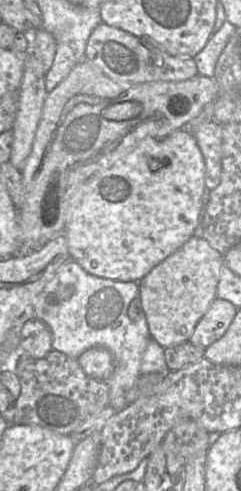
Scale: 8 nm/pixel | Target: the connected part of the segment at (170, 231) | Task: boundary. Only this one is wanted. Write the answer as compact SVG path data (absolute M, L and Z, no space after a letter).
M188 128L176 130L161 139L143 138L125 157L118 160L108 169L91 177L71 199L64 230L71 259L78 263L86 272L97 277L122 282L141 281L156 265L180 249L194 235L195 229L200 224L202 197L205 190L205 172L204 157L196 138Z

